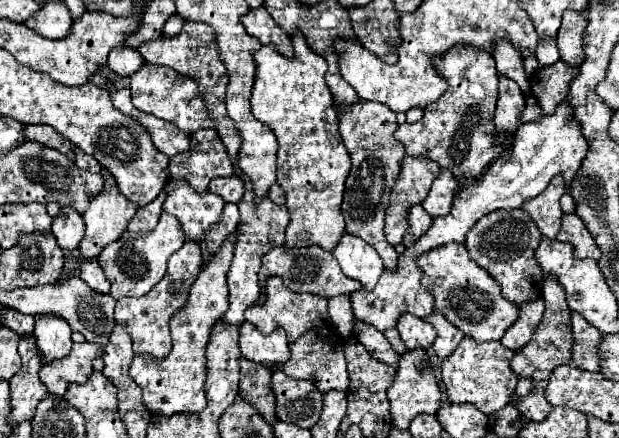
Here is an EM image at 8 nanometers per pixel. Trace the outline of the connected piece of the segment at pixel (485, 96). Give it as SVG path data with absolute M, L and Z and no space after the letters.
M456 46L434 60L434 66L448 80L448 90L424 108L424 118L414 124L400 124L396 138L410 156L428 156L456 178L480 176L492 160L502 154L494 134L494 110L498 98L498 72L492 54L472 46Z

